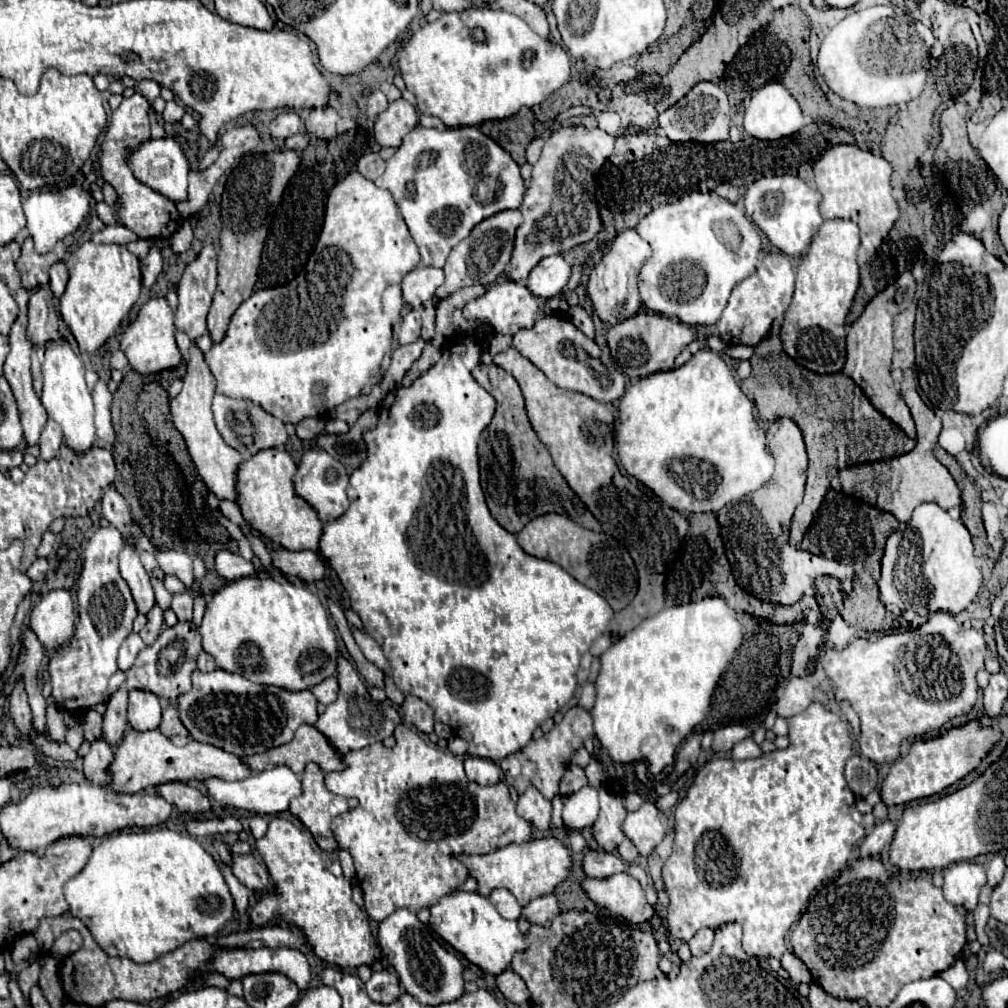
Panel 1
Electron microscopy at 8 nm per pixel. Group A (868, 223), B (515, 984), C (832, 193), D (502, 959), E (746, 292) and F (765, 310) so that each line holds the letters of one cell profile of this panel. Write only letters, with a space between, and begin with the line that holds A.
A C
B
D
E F

